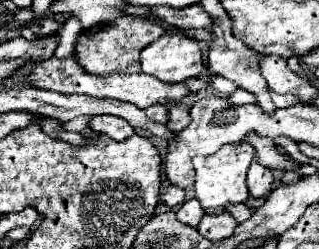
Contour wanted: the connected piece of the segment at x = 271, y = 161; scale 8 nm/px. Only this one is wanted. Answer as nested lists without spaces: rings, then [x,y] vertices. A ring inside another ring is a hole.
[[[249,134],[247,140],[249,144],[255,146],[257,150],[257,156],[255,160],[267,168],[275,168],[275,170],[283,170],[283,172],[289,172],[289,170],[295,170],[299,172],[299,164],[293,162],[289,156],[283,156],[277,148],[277,144],[271,140],[271,138],[263,138],[263,136],[257,136],[257,134]]]

